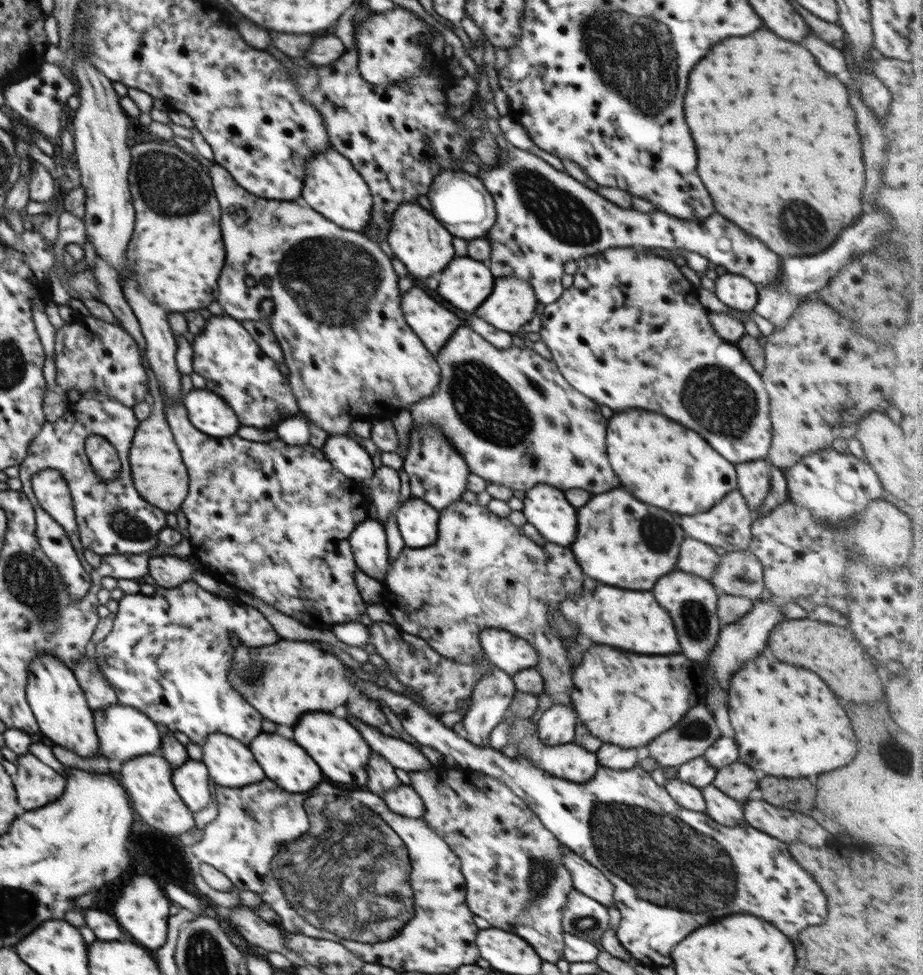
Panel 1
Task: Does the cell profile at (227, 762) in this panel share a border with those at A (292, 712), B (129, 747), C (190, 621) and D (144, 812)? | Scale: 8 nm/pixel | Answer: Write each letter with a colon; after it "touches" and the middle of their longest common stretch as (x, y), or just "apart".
A: apart
B: apart
C: touches (224, 734)
D: apart

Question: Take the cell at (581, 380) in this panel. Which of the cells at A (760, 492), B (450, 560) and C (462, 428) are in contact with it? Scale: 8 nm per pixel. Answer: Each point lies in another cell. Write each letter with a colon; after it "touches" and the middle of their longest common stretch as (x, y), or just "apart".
A: touches (749, 461)
B: apart
C: touches (572, 385)

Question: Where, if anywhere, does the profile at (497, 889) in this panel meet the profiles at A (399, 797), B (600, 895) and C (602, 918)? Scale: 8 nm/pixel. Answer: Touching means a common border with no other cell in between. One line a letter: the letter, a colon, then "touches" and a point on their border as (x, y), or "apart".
A: touches (420, 798)
B: touches (566, 867)
C: touches (563, 909)

